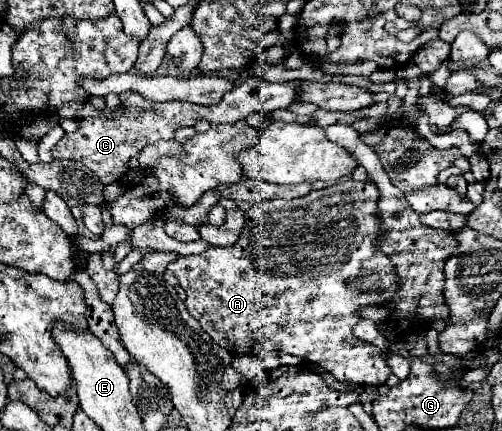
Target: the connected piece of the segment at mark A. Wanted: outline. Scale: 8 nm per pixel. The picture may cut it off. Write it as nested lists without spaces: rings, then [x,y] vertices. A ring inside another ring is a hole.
[[[350,177],[324,191],[310,191],[300,199],[264,201],[246,211],[246,223],[234,245],[210,247],[202,255],[178,255],[166,271],[170,271],[186,291],[188,313],[200,321],[204,331],[220,347],[232,351],[232,355],[250,353],[262,357],[266,351],[278,349],[324,367],[338,381],[382,385],[392,373],[386,363],[389,350],[364,344],[352,335],[352,325],[359,320],[361,307],[382,307],[396,295],[396,273],[392,271],[392,263],[376,249],[380,231],[376,201],[378,189],[372,181],[356,181]],[[372,287],[384,287],[380,297]]]

